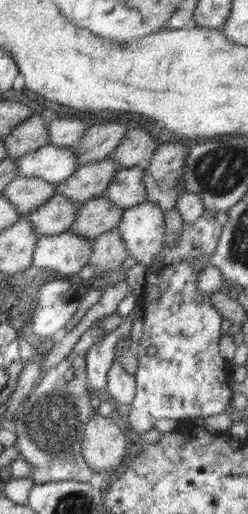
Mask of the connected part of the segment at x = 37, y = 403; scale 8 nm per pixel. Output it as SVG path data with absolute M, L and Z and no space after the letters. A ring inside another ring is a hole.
M96 323L89 327L72 348L71 354L59 364L47 368L41 382L29 393L21 404L16 421L16 449L31 466L31 480L43 484L58 480L78 480L89 483L94 475L86 460L82 458L82 440L85 424L89 417L97 413L91 407L91 396L95 396L88 386L85 357L89 347L108 333L99 329Z

